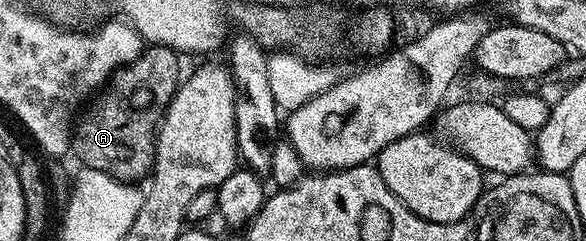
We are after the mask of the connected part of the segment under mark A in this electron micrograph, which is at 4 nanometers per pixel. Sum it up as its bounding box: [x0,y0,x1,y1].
[71,45,182,185]

